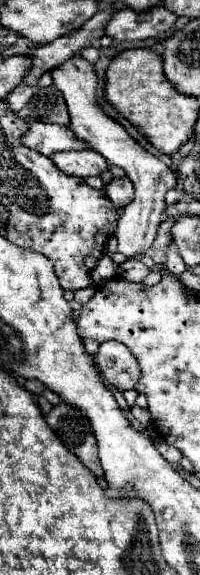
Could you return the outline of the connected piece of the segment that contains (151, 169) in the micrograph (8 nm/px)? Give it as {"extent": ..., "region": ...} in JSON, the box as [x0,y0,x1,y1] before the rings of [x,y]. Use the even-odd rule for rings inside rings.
{"extent":[50,53,178,259],"region":[[[80,53],[76,57],[64,61],[60,67],[50,71],[54,85],[64,95],[64,101],[68,105],[70,113],[70,129],[76,133],[76,137],[84,143],[88,143],[94,151],[98,151],[110,165],[118,165],[126,171],[130,181],[134,183],[134,199],[124,207],[124,213],[118,221],[116,239],[118,239],[118,253],[122,253],[126,259],[144,255],[154,239],[158,225],[166,219],[164,217],[164,195],[168,189],[178,185],[176,175],[160,161],[158,157],[150,155],[146,149],[142,149],[116,121],[112,121],[96,103],[96,73],[92,63],[84,61]]]}

